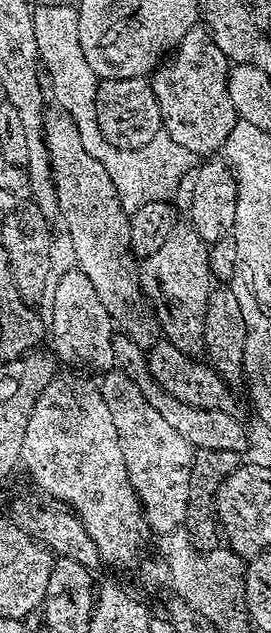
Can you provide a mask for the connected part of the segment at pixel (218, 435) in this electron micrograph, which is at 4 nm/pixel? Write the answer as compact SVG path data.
M116 334L112 341L112 351L115 354L114 366L122 371L137 389L141 389L141 397L157 409L157 413L164 421L169 424L176 433L181 433L185 441L191 443L195 449L213 449L214 451L233 451L243 453L247 447L247 435L243 432L243 427L237 420L233 419L226 410L209 410L207 408L193 408L191 405L177 401L176 397L171 397L165 393L152 379L148 369L144 350L140 350L127 335Z

